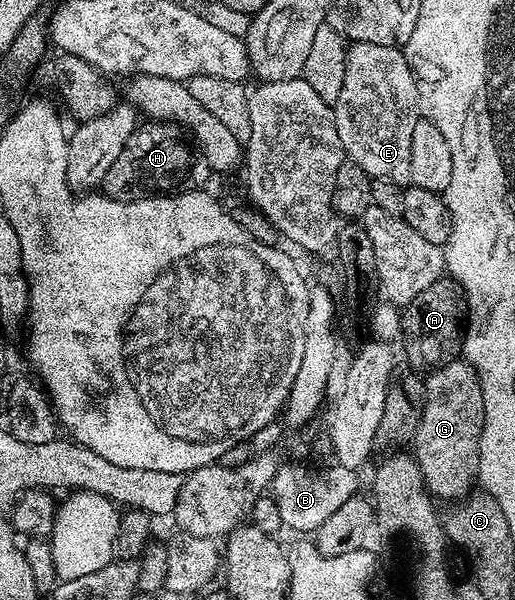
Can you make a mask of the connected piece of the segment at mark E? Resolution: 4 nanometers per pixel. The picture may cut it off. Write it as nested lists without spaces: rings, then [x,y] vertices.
[[[354,41],[345,50],[345,74],[339,99],[332,102],[335,127],[339,131],[341,148],[350,161],[359,163],[374,182],[388,181],[404,186],[411,171],[411,134],[419,120],[417,104],[417,78],[411,71],[408,56],[398,46],[383,47],[379,43]]]

